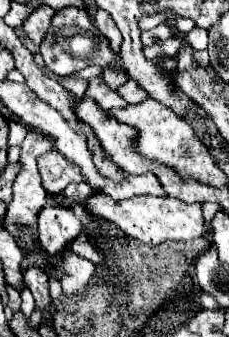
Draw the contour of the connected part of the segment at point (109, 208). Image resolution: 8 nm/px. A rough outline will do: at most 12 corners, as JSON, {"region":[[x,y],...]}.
{"region":[[138,195],[116,201],[50,199],[80,205],[148,245],[206,233],[200,205]]}

